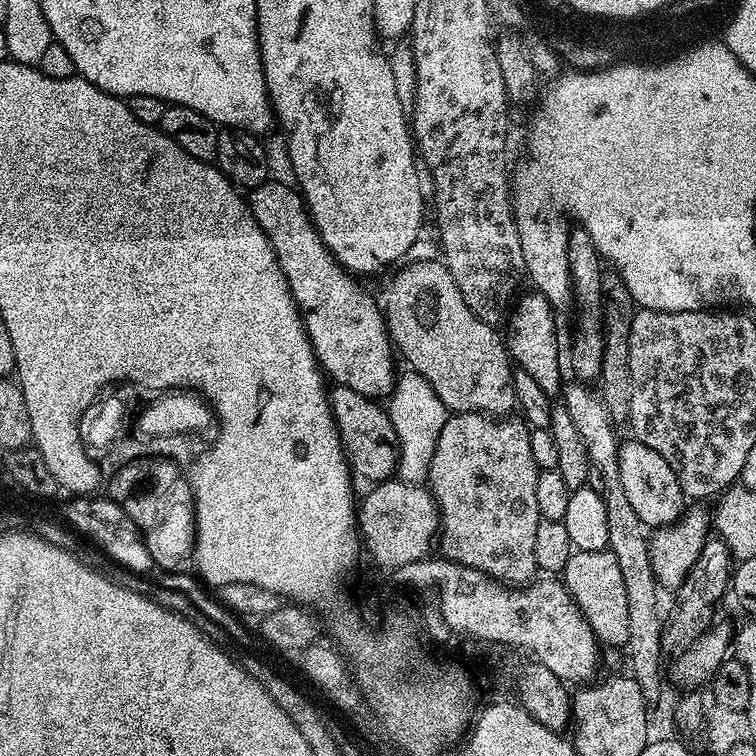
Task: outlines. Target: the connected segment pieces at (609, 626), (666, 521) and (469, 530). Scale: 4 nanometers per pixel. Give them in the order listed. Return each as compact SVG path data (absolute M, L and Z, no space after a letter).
M573 551L563 570L562 583L574 598L601 645L608 647L609 644L612 648L620 648L626 644L629 633L629 603L621 567L611 551Z
M628 438L628 441L619 445L618 471L621 475L622 488L626 492L627 500L631 503L631 508L638 514L642 524L649 529L655 530L672 525L682 516L686 508L686 497L684 491L680 489L678 478L674 470L650 446L641 444L635 438Z
M457 412L449 415L430 468L426 487L440 509L438 552L445 560L453 560L462 566L482 570L486 575L509 586L523 586L537 575L534 558L534 538L541 520L538 501L538 476L541 469L534 462L530 451L530 428L523 419L493 418L483 412Z

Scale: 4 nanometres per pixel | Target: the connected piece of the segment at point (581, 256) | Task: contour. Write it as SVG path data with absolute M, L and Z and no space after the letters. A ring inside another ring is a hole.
M576 226L568 233L568 279L570 292L576 295L576 304L580 307L580 317L576 320L576 337L572 340L572 368L576 371L575 379L580 382L595 381L600 375L602 354L604 353L604 325L602 323L602 297L600 294L600 277L602 275L602 257L596 251L594 242L586 230Z

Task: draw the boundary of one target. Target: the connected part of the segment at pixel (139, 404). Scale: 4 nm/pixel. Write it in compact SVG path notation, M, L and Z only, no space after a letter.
M112 376L112 380L104 380L99 396L130 396L130 428L138 430L134 432L138 436L134 452L140 458L149 455L148 436L176 436L171 459L180 466L191 466L198 458L212 456L224 436L224 416L216 408L216 400L196 384L144 384L132 376Z

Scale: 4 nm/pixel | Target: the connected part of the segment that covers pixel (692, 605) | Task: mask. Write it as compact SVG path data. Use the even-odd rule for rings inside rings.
M708 538L698 554L693 568L686 574L680 587L675 589L676 605L670 608L664 621L661 646L665 653L676 654L688 647L693 640L707 631L713 623L712 607L727 595L731 585L734 561L729 548L719 538ZM712 620L712 621L711 621Z

